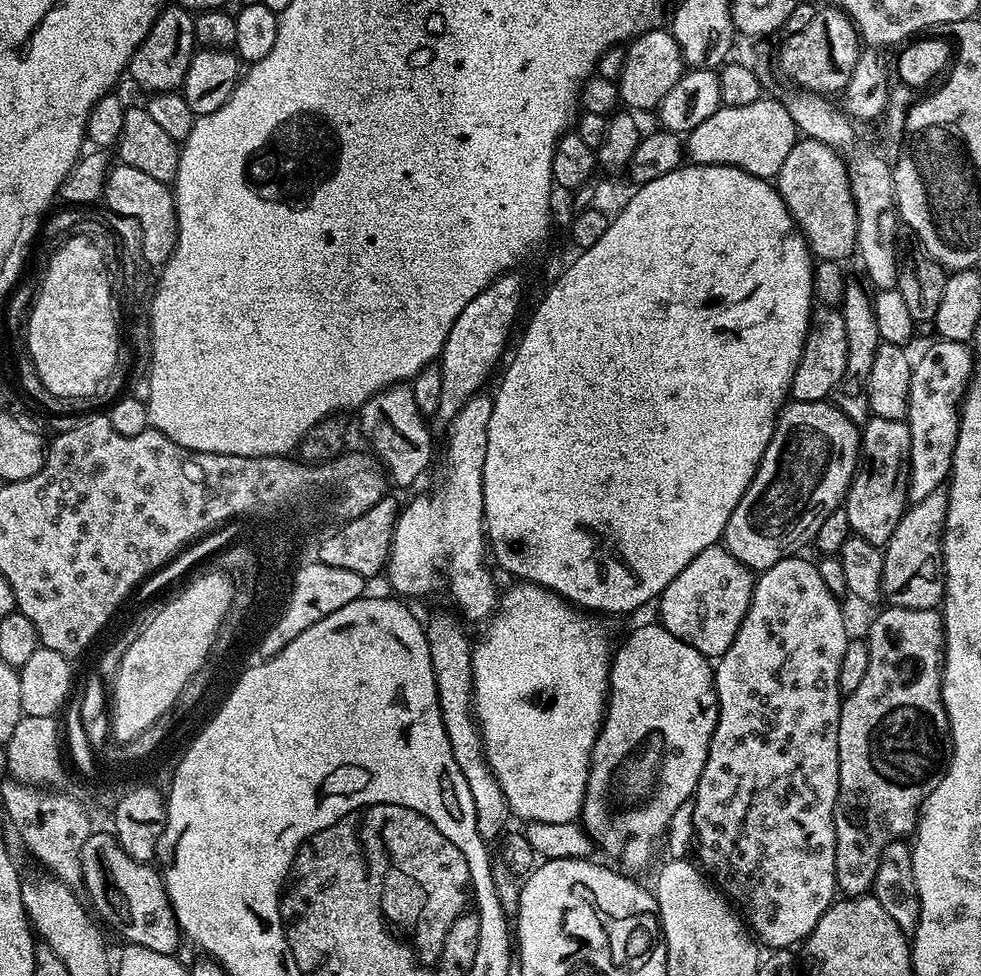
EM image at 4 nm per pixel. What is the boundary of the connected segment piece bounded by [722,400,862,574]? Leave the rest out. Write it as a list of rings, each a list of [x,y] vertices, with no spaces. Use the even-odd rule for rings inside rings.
[[[792,400],[785,403],[776,421],[774,434],[766,446],[766,454],[746,494],[742,494],[734,514],[730,514],[730,522],[726,522],[723,547],[756,574],[765,572],[774,566],[774,562],[782,562],[788,556],[803,553],[803,548],[815,541],[822,522],[826,522],[826,518],[830,518],[830,514],[843,505],[848,495],[848,488],[862,460],[860,434],[861,429],[855,422],[828,400]]]

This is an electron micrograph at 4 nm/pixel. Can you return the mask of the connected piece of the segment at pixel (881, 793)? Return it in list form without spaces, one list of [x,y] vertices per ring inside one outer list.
[[[885,607],[885,612],[876,616],[876,621],[868,628],[866,643],[868,645],[868,665],[866,675],[858,690],[847,693],[840,705],[838,718],[838,782],[840,793],[836,799],[834,818],[834,834],[836,835],[836,887],[845,897],[855,898],[865,895],[875,882],[875,874],[879,869],[880,856],[884,848],[892,841],[903,841],[911,837],[916,830],[916,819],[920,816],[920,807],[925,798],[942,782],[944,770],[952,759],[952,731],[948,725],[946,706],[942,698],[940,681],[944,670],[944,618],[935,608],[893,608]]]

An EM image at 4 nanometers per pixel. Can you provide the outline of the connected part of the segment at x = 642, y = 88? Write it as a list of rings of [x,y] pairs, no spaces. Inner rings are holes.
[[[655,28],[643,32],[631,41],[626,51],[625,63],[617,84],[620,88],[621,101],[633,111],[657,109],[659,104],[670,92],[686,71],[684,53],[671,31]]]

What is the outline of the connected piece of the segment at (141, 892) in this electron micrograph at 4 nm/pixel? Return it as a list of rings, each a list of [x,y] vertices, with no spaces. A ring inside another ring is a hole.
[[[93,831],[82,848],[83,891],[92,899],[91,907],[97,913],[109,908],[120,932],[128,944],[146,946],[146,950],[158,950],[158,954],[173,954],[182,944],[182,933],[176,914],[164,885],[163,875],[152,869],[151,863],[131,860],[111,831]]]

